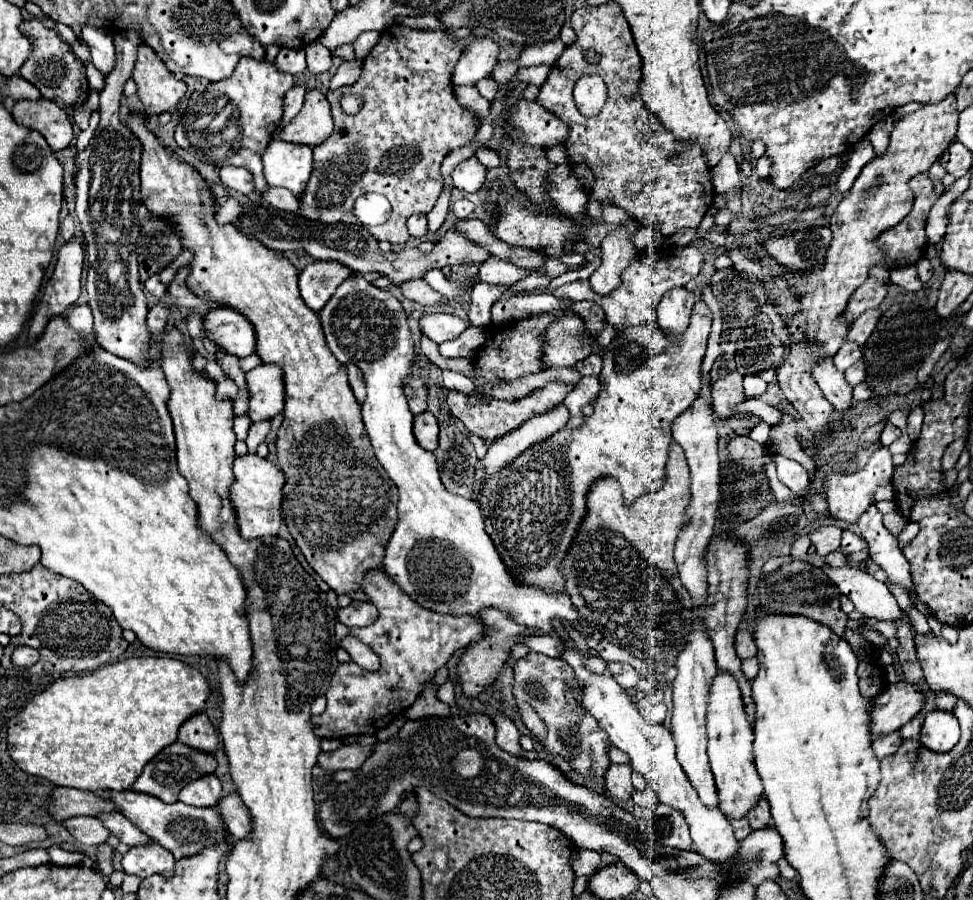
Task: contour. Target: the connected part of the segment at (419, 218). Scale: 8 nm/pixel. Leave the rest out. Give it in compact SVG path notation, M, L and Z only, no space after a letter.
M412 214L408 218L408 232L410 236L424 236L426 234L426 214Z

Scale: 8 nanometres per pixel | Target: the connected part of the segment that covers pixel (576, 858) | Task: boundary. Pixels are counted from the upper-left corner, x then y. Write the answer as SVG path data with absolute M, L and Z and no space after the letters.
M584 848L574 850L572 868L574 868L576 876L592 876L594 870L598 868L598 864L600 864L600 852L584 850Z

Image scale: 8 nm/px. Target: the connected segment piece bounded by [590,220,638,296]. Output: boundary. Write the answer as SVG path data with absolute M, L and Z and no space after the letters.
M630 220L620 230L610 232L602 242L602 262L590 276L590 286L596 294L610 294L620 280L622 270L626 270L636 258L638 250L634 248L630 236L638 228L636 220Z

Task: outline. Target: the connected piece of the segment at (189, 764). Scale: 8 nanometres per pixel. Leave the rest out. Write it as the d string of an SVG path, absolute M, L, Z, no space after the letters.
M174 742L170 746L166 746L162 752L158 752L146 766L144 772L140 774L140 778L134 782L132 790L136 792L144 792L144 794L152 794L164 802L174 802L178 800L178 792L192 782L198 776L204 774L212 774L216 770L216 758L210 754L204 754L200 750L194 750L190 746L184 746L182 742Z

